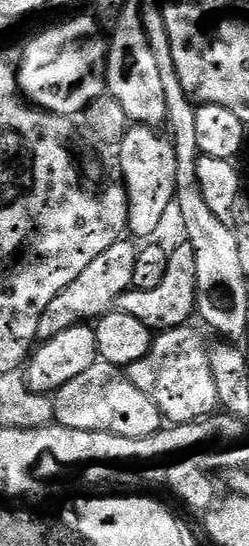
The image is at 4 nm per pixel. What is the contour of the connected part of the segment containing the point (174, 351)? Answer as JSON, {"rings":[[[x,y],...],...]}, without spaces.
{"rings":[[[189,326],[174,327],[155,334],[149,353],[125,368],[132,385],[157,405],[163,420],[170,425],[202,419],[215,414],[220,407],[208,343],[190,330]]]}

